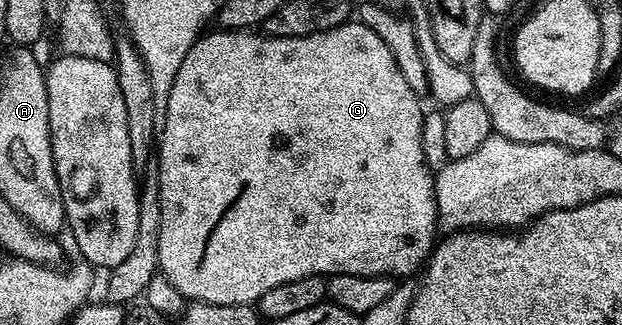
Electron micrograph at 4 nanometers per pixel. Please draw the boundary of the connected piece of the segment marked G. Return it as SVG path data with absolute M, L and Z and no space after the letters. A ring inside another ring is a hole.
M350 19L322 33L302 37L274 37L261 31L206 32L187 51L167 107L159 125L159 140L155 145L155 164L159 179L161 226L159 227L159 273L190 302L251 305L260 302L271 287L283 287L304 277L320 277L335 273L360 277L409 279L429 260L439 237L437 201L433 190L434 170L423 159L422 98L403 79L391 47L360 20Z

